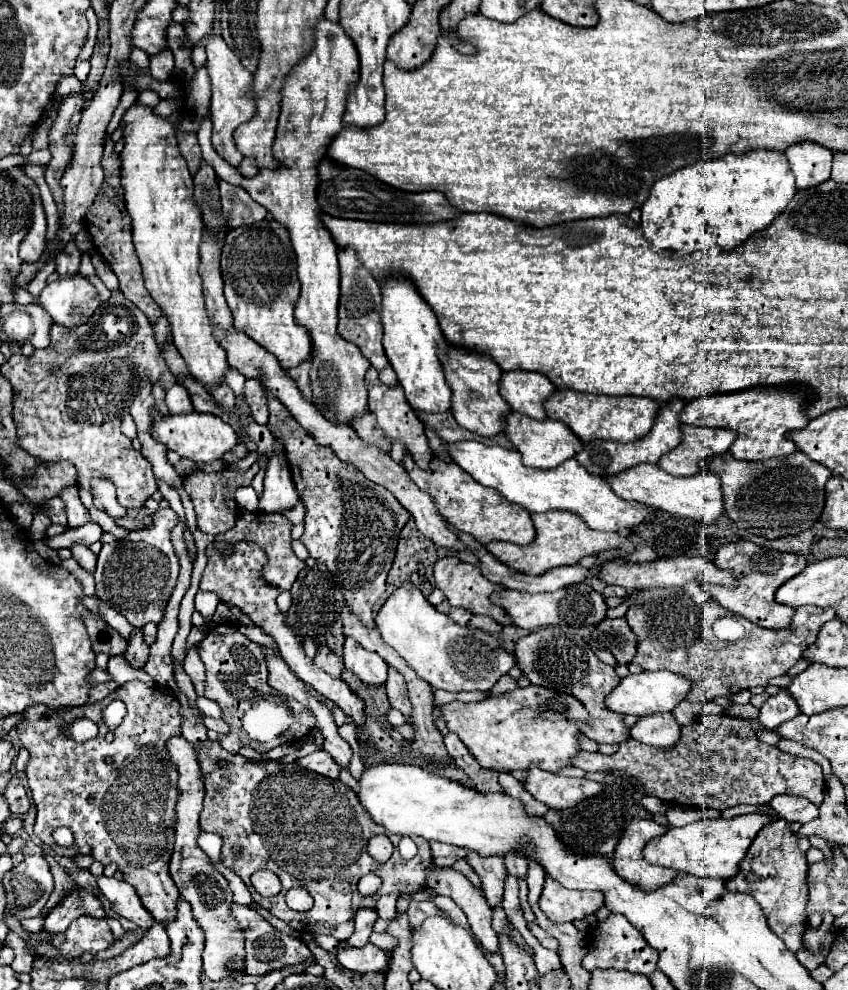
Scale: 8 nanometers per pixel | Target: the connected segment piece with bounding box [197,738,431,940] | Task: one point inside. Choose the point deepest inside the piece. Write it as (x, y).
(263, 807)

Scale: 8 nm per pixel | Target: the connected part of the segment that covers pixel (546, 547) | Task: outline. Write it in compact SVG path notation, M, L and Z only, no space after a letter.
M549 510L545 514L533 514L531 518L533 518L535 530L537 530L537 536L531 544L517 546L517 544L491 542L489 546L485 546L497 560L501 560L503 564L507 564L513 570L519 570L519 572L525 572L525 574L543 574L543 572L551 570L551 568L557 568L557 566L577 564L583 556L591 556L591 554L597 554L597 552L609 550L609 548L621 548L625 552L633 552L633 544L627 538L619 536L617 532L591 530L573 512Z

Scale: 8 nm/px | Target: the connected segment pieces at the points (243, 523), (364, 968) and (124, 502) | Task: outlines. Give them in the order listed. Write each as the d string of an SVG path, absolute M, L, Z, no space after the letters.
M241 512L241 516L237 518L235 526L217 536L217 542L225 542L225 544L235 544L235 542L255 542L261 544L261 548L265 548L267 552L267 566L263 568L263 580L281 588L281 590L291 590L293 582L297 580L297 574L305 568L305 562L299 560L291 548L291 522L287 520L287 516L273 512L273 514L265 514L265 512Z
M339 942L337 960L341 966L353 972L381 972L387 966L387 956L375 944L365 944L363 948L355 948L347 942Z
M115 290L111 294L111 300L107 304L101 304L97 308L97 312L89 318L87 324L83 326L77 326L77 328L65 328L65 326L51 326L51 344L45 348L45 350L35 350L35 354L27 360L23 354L17 354L17 356L11 356L3 366L1 366L1 374L11 382L13 386L13 416L15 416L15 426L17 426L17 446L23 448L25 452L29 452L31 456L35 456L39 462L59 462L59 460L69 460L77 470L79 470L79 486L85 488L85 490L91 490L89 488L89 476L93 470L99 470L101 474L109 476L113 480L113 484L117 486L117 500L121 506L125 508L141 508L145 504L145 500L157 490L157 484L155 484L155 476L153 476L153 470L151 470L151 464L149 460L145 460L145 456L137 450L131 448L131 440L127 436L121 434L119 426L121 426L121 418L129 412L129 404L133 402L135 394L137 394L137 384L141 380L151 380L153 384L163 380L165 388L171 388L177 380L175 376L169 372L163 356L161 356L161 350L155 342L155 332L147 320L145 314L141 314L119 290Z

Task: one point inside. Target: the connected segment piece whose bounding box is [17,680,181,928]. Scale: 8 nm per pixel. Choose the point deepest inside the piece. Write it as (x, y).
(116, 793)

